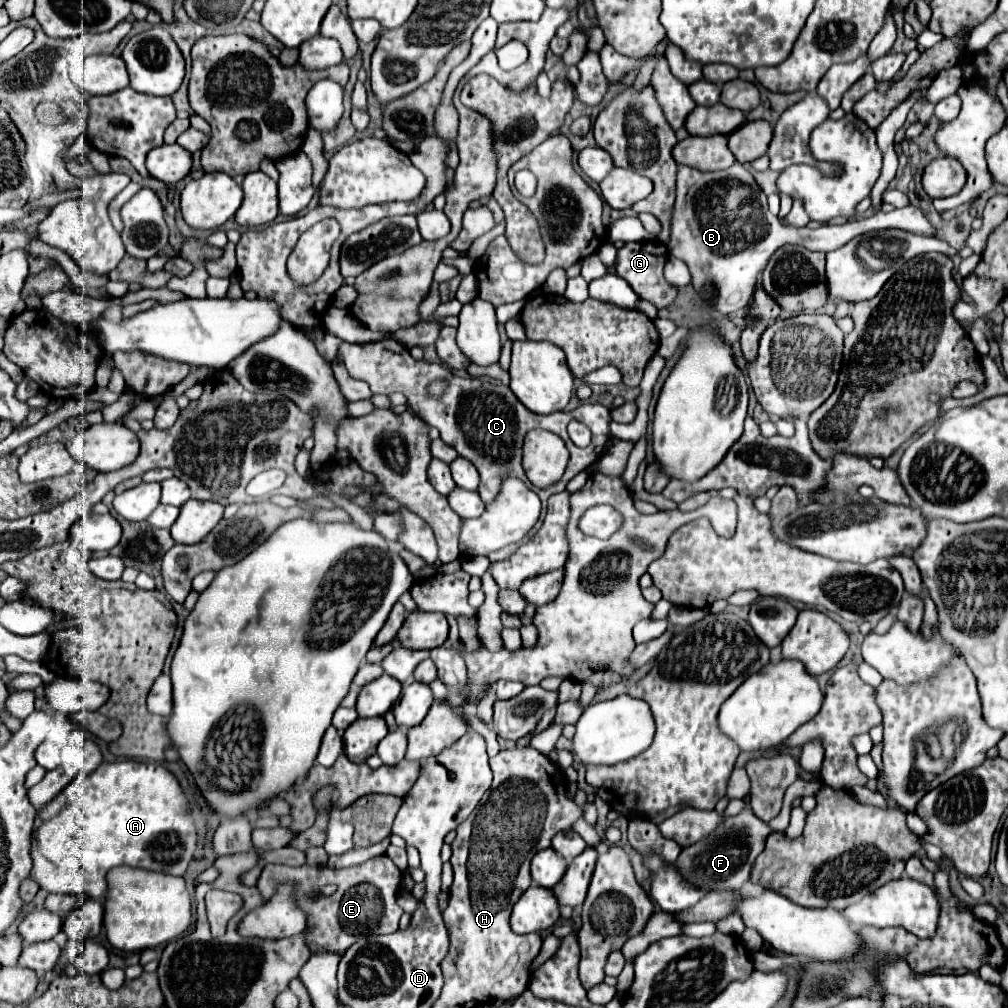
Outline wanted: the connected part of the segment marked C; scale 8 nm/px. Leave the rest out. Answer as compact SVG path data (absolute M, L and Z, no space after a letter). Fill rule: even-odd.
M384 338L382 342L370 342L370 344L348 344L342 342L338 350L344 358L344 364L352 378L364 380L370 384L372 394L394 394L401 392L408 398L408 406L430 426L438 428L440 438L456 448L456 452L464 458L468 458L480 472L480 486L478 494L484 502L494 500L498 492L498 484L506 476L518 476L524 480L530 488L534 488L524 470L522 470L522 442L524 434L532 428L552 430L560 438L564 438L566 448L572 456L572 474L564 478L572 480L578 472L594 464L602 452L606 442L610 440L610 410L602 404L582 404L572 412L552 412L546 416L530 412L526 406L520 404L520 400L512 394L512 390L504 384L490 384L482 382L478 378L460 378L450 372L450 368L444 368L442 364L430 364L426 360L414 360L404 344L398 344L394 338ZM434 380L444 380L446 392L436 398L428 394L428 384ZM456 414L456 418L454 418ZM584 416L584 424L592 432L592 442L586 448L578 448L570 442L566 436L566 424L576 418Z

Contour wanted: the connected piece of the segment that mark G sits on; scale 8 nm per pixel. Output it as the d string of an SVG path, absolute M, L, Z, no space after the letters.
M652 240L652 242L626 242L620 250L618 250L618 264L616 264L616 274L620 278L624 278L630 288L640 296L650 300L652 304L656 304L658 308L666 308L668 304L674 302L676 294L678 294L678 286L672 286L664 280L664 264L668 258L668 248L666 244L662 244L660 240Z

